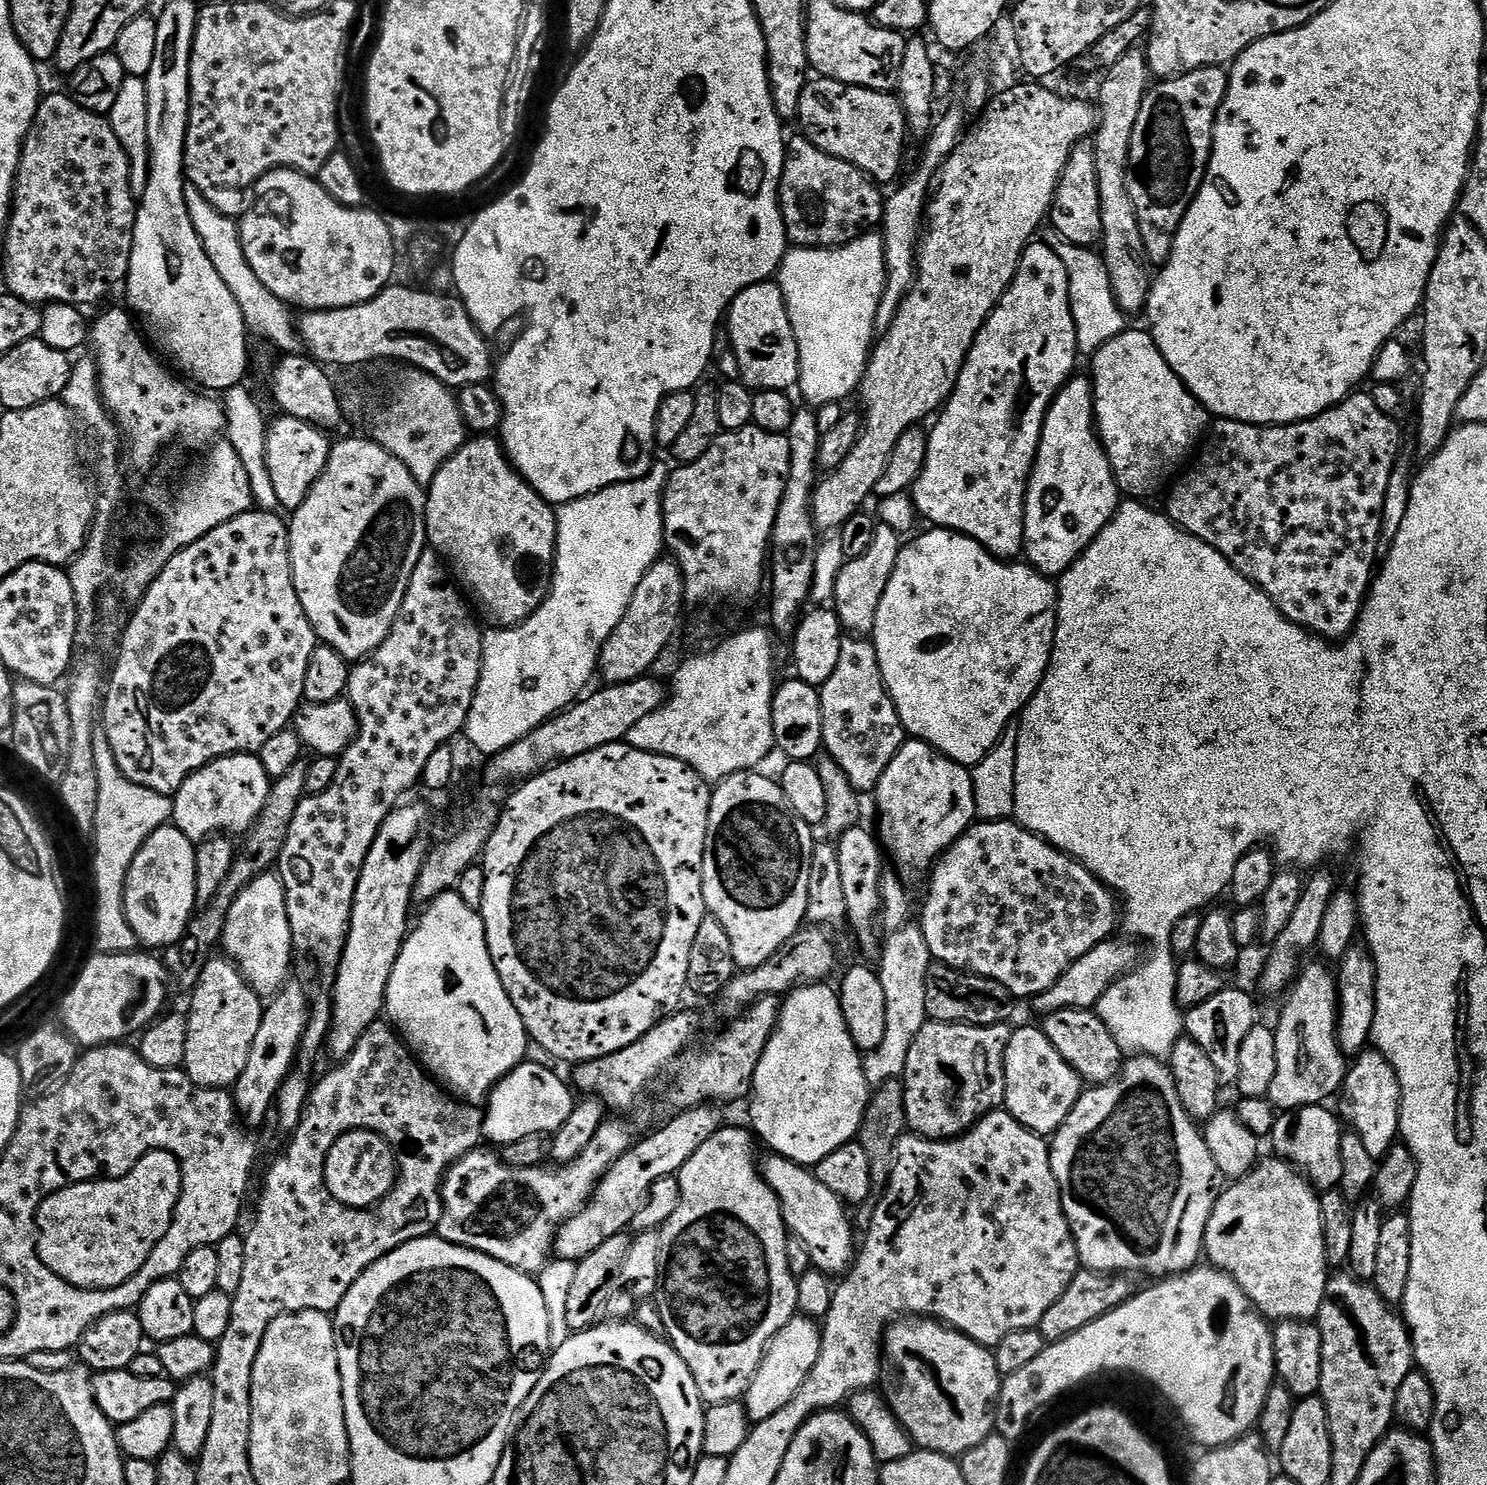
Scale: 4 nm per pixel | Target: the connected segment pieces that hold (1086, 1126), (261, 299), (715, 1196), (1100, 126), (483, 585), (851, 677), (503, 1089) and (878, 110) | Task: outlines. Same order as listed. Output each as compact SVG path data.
M1133 1055L1125 1059L1124 1067L1109 1084L1098 1084L1081 1091L1074 1110L1062 1122L1060 1129L1050 1140L1052 1154L1052 1169L1054 1178L1058 1182L1062 1210L1068 1219L1072 1237L1078 1250L1078 1258L1083 1267L1092 1272L1107 1272L1109 1274L1137 1274L1156 1276L1152 1278L1167 1278L1179 1276L1181 1272L1190 1272L1201 1263L1204 1250L1204 1235L1208 1219L1212 1213L1214 1191L1212 1187L1218 1181L1216 1163L1210 1154L1210 1146L1206 1146L1204 1133L1198 1127L1197 1121L1188 1116L1179 1100L1178 1090L1169 1065L1163 1059L1155 1056Z
M188 186L184 189L186 196L186 206L190 212L190 222L194 222L194 230L198 230L198 238L206 250L206 258L214 265L214 270L218 270L218 275L222 277L222 282L226 282L226 287L230 289L230 294L234 294L234 302L238 302L238 310L242 310L242 318L246 322L249 333L260 340L265 340L268 344L273 344L277 348L277 353L285 356L299 356L305 351L304 339L300 336L297 321L288 314L289 309L283 300L279 300L266 286L262 286L262 281L254 270L250 270L250 262L246 262L246 250L242 250L242 238L240 237L239 223L233 217L223 216L198 189Z
M721 1126L713 1136L706 1138L706 1142L702 1142L702 1146L698 1146L698 1150L694 1150L694 1154L686 1162L686 1166L680 1168L678 1173L680 1182L678 1210L674 1210L674 1214L670 1214L670 1218L658 1230L660 1234L660 1241L658 1242L660 1277L654 1297L654 1308L658 1316L660 1312L660 1320L664 1323L665 1333L663 1332L663 1335L670 1341L675 1352L680 1355L682 1362L686 1362L690 1374L694 1374L698 1394L708 1406L740 1400L743 1397L744 1391L750 1386L750 1382L762 1362L768 1344L774 1338L774 1334L778 1334L778 1330L782 1330L782 1326L786 1326L786 1322L790 1322L798 1312L796 1307L798 1280L790 1272L787 1262L786 1248L790 1233L784 1226L784 1215L780 1213L780 1203L776 1195L770 1190L768 1183L765 1182L761 1169L758 1167L756 1148L752 1145L753 1133L747 1127L744 1127L745 1129L728 1127Z
M1139 47L1131 48L1114 66L1104 73L1104 81L1100 84L1100 104L1098 103L1098 123L1094 133L1094 166L1098 174L1098 206L1100 207L1100 231L1102 233L1102 255L1104 265L1110 274L1110 286L1114 286L1114 296L1118 306L1129 317L1145 311L1148 306L1148 295L1152 289L1154 268L1148 258L1146 242L1142 242L1142 230L1138 226L1138 214L1134 210L1134 198L1130 198L1128 185L1128 155L1130 154L1130 138L1134 138L1134 122L1138 122L1138 110L1142 110L1144 95L1150 87L1150 73L1147 55Z
M488 434L466 439L461 448L438 469L436 477L426 488L426 495L428 505L424 521L431 551L446 561L459 587L477 609L480 607L493 620L493 625L511 628L523 624L525 618L536 613L540 603L548 597L552 566L556 559L556 514L553 505L516 473L504 455L499 439Z
M845 635L838 666L834 666L834 674L819 685L818 691L822 706L823 751L842 766L842 774L846 774L856 792L871 793L906 739L898 710L884 685L871 639Z
M525 1062L503 1076L486 1101L483 1139L503 1146L530 1134L555 1134L574 1107L573 1089L560 1081L560 1075L559 1071Z
M812 78L806 90L802 90L802 102L798 106L799 124L799 131L811 144L818 146L818 150L858 166L858 170L872 177L877 184L895 185L901 179L904 143L910 140L910 133L904 108L893 93L875 92L837 80Z

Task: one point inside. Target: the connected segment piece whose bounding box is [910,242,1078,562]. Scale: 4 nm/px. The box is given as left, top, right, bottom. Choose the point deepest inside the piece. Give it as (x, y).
(980, 452)

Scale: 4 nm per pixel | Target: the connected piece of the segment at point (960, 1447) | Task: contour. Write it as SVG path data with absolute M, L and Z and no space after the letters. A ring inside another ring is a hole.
M901 1318L895 1324L888 1325L884 1339L882 1341L882 1355L880 1357L880 1378L878 1381L878 1391L896 1416L896 1421L903 1426L904 1431L912 1438L913 1445L930 1452L940 1452L943 1456L959 1458L963 1456L966 1450L978 1446L982 1438L993 1435L994 1432L994 1405L1000 1396L1000 1385L1002 1377L996 1357L987 1348L983 1348L978 1342L974 1342L968 1336L962 1335L956 1329L948 1327L947 1324L941 1324L938 1320L931 1318Z

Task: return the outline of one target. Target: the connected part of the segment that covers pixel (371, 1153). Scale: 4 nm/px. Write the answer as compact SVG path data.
M350 1131L335 1140L324 1163L324 1184L332 1197L351 1208L368 1208L380 1201L396 1184L396 1156L376 1132Z

